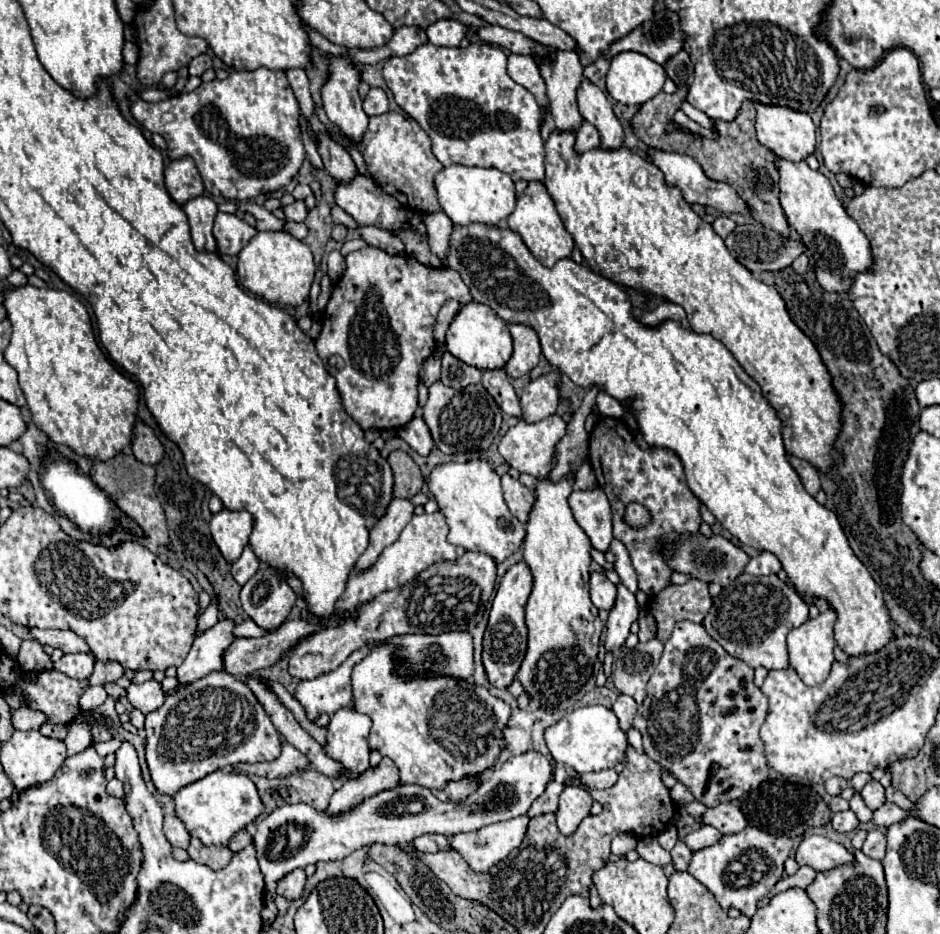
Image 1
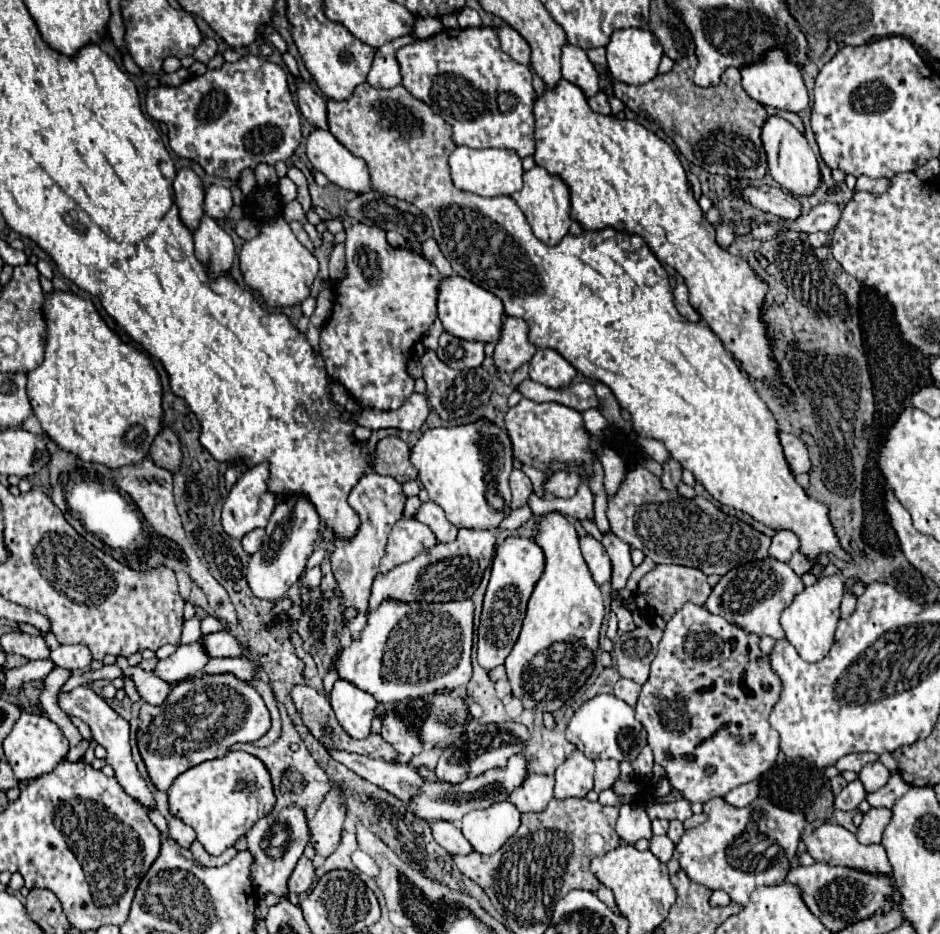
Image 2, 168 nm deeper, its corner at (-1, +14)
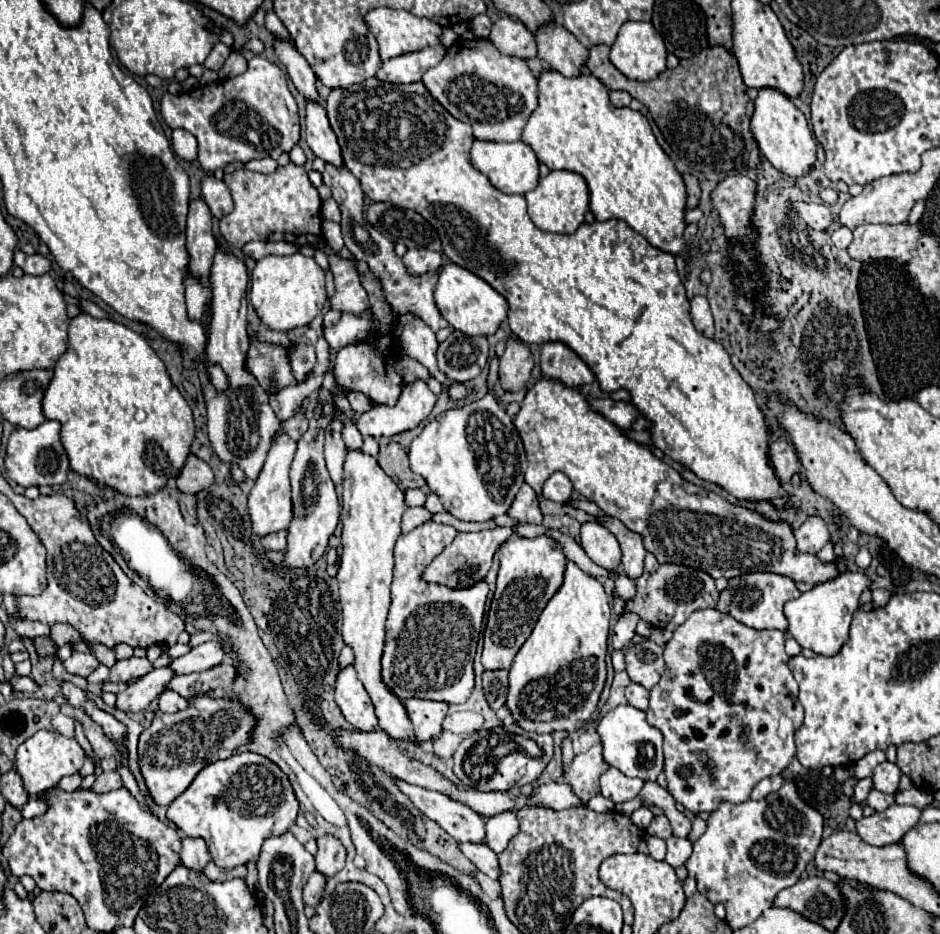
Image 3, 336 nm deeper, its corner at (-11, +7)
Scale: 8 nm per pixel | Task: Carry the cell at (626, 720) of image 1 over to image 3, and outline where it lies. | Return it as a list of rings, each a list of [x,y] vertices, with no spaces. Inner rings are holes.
[[[631,683],[627,689],[625,689],[625,697],[629,701],[629,705],[645,711],[649,707],[649,691],[643,687],[643,685],[637,685],[637,683]]]

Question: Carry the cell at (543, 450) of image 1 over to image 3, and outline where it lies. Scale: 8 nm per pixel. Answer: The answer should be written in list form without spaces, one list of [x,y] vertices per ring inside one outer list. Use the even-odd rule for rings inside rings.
[[[539,379],[527,389],[521,411],[515,417],[515,427],[523,439],[529,459],[525,483],[531,485],[537,495],[541,491],[541,483],[545,483],[551,473],[563,471],[571,479],[575,491],[579,491],[589,501],[595,501],[607,515],[623,521],[627,529],[643,535],[647,551],[651,551],[659,563],[679,563],[693,569],[703,569],[705,573],[711,573],[713,579],[733,579],[753,571],[769,571],[787,575],[793,581],[817,585],[839,575],[835,563],[823,563],[815,555],[797,553],[793,529],[789,523],[769,521],[751,509],[729,503],[709,489],[693,485],[691,481],[683,479],[681,473],[671,465],[657,459],[647,447],[629,439],[617,425],[607,421],[601,413],[593,411],[587,403],[587,397],[579,389],[567,387],[553,379]]]

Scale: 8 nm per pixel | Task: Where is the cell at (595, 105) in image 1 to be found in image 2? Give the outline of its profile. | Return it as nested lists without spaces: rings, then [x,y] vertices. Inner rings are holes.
[[[565,44],[561,66],[563,66],[563,78],[579,86],[585,96],[595,96],[599,92],[599,74],[581,48]]]

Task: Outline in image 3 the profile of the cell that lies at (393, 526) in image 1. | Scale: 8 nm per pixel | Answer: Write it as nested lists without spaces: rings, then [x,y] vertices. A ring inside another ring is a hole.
[[[361,449],[347,451],[343,463],[343,553],[339,563],[339,591],[343,605],[343,641],[355,653],[355,669],[365,685],[379,727],[395,741],[415,745],[415,733],[401,699],[381,679],[381,655],[385,647],[385,617],[389,611],[389,585],[393,577],[393,547],[401,533],[401,517],[405,513],[403,491],[383,473],[377,459]]]

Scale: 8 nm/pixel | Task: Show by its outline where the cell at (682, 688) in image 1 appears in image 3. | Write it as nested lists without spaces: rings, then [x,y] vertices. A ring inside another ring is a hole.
[[[699,609],[693,611],[687,621],[683,625],[679,625],[673,633],[673,637],[669,639],[669,643],[665,645],[665,673],[661,677],[661,681],[651,689],[651,701],[649,701],[649,709],[647,709],[647,721],[649,725],[657,727],[663,737],[663,753],[665,753],[665,775],[669,781],[667,791],[675,797],[677,803],[681,803],[687,811],[691,813],[713,813],[719,809],[719,803],[729,801],[729,803],[743,803],[749,799],[753,787],[767,777],[775,777],[779,775],[795,757],[795,741],[793,735],[799,729],[799,725],[803,723],[803,705],[797,699],[799,687],[797,681],[793,679],[791,669],[787,667],[789,655],[785,653],[785,633],[777,631],[777,629],[753,629],[747,627],[739,621],[735,621],[733,617],[717,611],[717,609]]]

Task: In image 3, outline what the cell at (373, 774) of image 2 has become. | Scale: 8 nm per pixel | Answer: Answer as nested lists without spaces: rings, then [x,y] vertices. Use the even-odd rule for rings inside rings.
[[[397,781],[399,789],[411,797],[417,809],[437,821],[451,837],[461,843],[485,843],[485,823],[481,817],[463,803],[449,799],[439,791],[429,791],[405,781]]]

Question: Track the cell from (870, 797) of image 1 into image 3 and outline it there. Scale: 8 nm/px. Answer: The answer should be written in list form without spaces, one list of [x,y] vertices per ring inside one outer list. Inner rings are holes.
[[[885,761],[885,763],[875,767],[875,773],[873,773],[875,789],[893,795],[897,791],[897,787],[899,787],[899,779],[901,779],[901,769],[895,763]]]

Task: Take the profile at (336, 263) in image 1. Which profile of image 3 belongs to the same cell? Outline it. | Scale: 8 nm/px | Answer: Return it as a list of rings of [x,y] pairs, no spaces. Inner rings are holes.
[[[329,197],[325,203],[323,203],[323,219],[331,219],[335,223],[341,221],[341,213],[339,213],[339,207],[335,203],[333,197]]]

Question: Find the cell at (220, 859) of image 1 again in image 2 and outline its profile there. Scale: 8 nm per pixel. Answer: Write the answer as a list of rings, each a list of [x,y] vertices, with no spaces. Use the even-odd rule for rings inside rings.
[[[193,842],[191,844],[191,854],[193,854],[193,858],[199,862],[199,864],[203,864],[203,866],[223,866],[223,864],[227,864],[235,854],[237,854],[237,850],[231,846],[231,848],[227,848],[221,856],[211,856],[203,846],[201,846],[201,842]]]

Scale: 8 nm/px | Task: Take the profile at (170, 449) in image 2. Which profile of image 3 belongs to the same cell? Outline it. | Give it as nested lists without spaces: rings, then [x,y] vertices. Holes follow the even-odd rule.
[[[191,455],[191,457],[187,459],[187,465],[181,469],[181,473],[179,473],[179,477],[177,477],[177,487],[179,487],[179,491],[183,491],[183,493],[197,495],[199,491],[211,487],[211,485],[213,485],[213,479],[215,479],[215,477],[213,477],[211,467],[209,467],[205,461],[201,461],[199,457]]]

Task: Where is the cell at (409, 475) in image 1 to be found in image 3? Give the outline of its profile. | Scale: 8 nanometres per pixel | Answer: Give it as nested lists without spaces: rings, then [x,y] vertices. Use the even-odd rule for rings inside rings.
[[[389,443],[379,451],[379,467],[399,485],[399,489],[411,489],[411,487],[423,487],[425,479],[409,469],[407,449],[403,449],[399,443]]]

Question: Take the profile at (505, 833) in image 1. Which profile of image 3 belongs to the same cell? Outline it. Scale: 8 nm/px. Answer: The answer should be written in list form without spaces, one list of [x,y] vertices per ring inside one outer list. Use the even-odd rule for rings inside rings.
[[[505,811],[505,813],[499,813],[499,815],[493,815],[489,821],[487,821],[487,845],[495,851],[495,853],[501,853],[509,839],[519,831],[519,823],[517,823],[517,817],[513,811]]]

